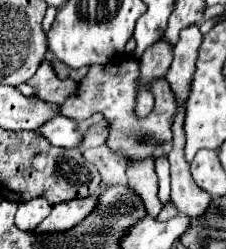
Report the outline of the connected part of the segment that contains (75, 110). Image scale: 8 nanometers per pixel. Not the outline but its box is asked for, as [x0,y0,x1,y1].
[59,54,179,162]

